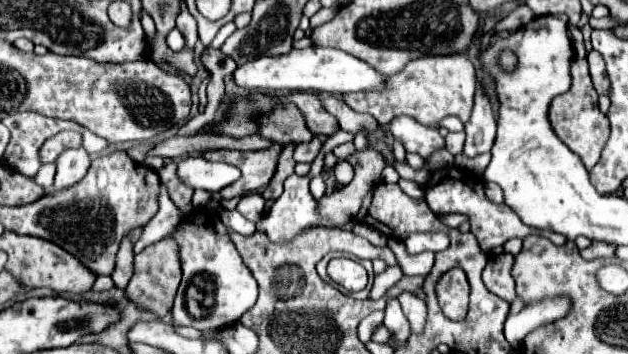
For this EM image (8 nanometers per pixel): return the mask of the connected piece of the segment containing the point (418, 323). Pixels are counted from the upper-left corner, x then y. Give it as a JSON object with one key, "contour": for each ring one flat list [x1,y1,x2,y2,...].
{"contour":[[410,291,400,293,400,295,398,295,398,301,400,301,400,305,402,305,404,315,406,315,408,321,410,321,412,331,420,333,422,327,424,327,424,321,426,321,426,305,424,305,424,301,422,301,420,297,416,297,414,293,410,293]]}

